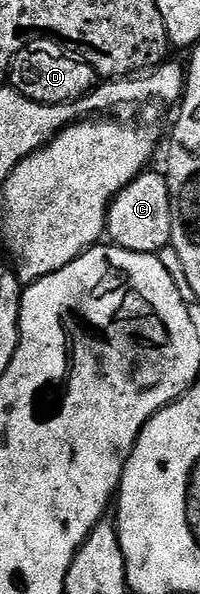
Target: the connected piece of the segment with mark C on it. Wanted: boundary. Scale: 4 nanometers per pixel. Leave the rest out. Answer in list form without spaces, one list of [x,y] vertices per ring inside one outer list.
[[[146,169],[113,198],[105,218],[108,238],[116,246],[144,255],[160,253],[173,242],[171,237],[171,197],[169,186],[160,170]]]

